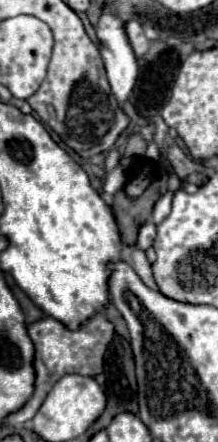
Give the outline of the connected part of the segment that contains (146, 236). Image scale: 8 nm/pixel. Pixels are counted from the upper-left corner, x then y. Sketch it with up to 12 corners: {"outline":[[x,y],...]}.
{"outline":[[150,221],[140,225],[138,247],[146,251],[152,245],[156,227]]}

